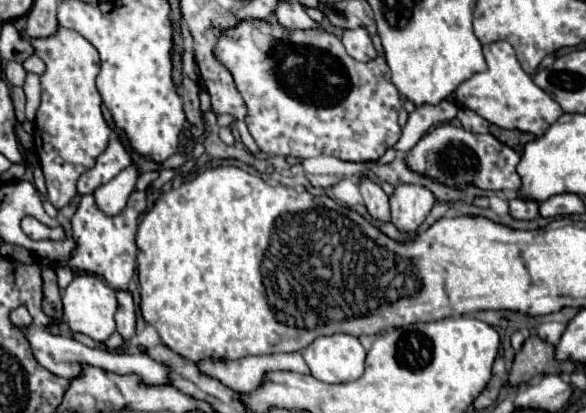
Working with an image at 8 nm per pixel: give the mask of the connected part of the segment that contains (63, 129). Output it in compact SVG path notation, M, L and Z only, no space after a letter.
M59 27L53 37L35 39L33 47L47 65L47 71L41 75L43 97L35 119L35 151L47 183L47 199L55 209L61 209L75 197L79 175L95 165L111 135L101 113L101 95L95 87L99 53L85 37L65 27Z

